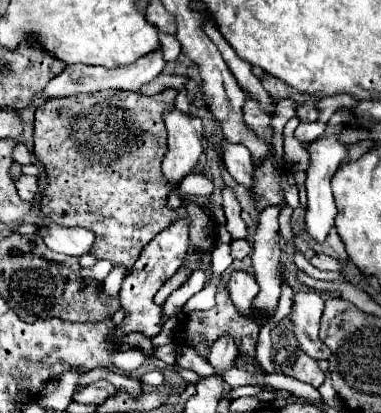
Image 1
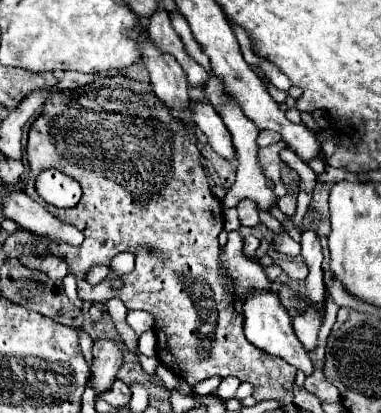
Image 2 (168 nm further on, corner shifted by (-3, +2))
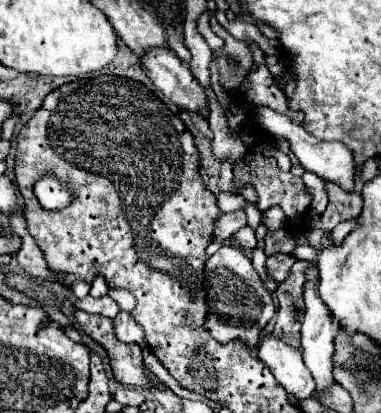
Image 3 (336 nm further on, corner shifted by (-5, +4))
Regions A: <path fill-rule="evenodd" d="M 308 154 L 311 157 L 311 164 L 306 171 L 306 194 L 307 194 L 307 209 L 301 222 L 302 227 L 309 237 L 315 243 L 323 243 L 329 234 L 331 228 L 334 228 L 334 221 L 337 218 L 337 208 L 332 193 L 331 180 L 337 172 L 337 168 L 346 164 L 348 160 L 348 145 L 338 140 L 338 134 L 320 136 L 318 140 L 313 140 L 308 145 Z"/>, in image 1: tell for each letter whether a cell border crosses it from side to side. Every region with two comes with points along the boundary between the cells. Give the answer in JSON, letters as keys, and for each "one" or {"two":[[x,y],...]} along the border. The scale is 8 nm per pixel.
{"A":"one"}

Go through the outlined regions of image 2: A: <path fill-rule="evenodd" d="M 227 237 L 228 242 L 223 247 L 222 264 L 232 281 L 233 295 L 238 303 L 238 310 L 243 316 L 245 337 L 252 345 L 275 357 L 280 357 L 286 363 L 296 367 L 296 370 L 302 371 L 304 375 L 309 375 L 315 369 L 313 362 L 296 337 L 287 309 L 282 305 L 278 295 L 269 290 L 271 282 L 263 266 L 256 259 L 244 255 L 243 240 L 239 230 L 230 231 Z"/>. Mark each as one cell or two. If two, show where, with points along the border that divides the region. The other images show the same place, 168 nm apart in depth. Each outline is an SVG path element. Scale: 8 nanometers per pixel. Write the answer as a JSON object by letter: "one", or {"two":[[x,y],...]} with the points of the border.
{"A":{"two":[[268,290],[248,291],[237,301]]}}

